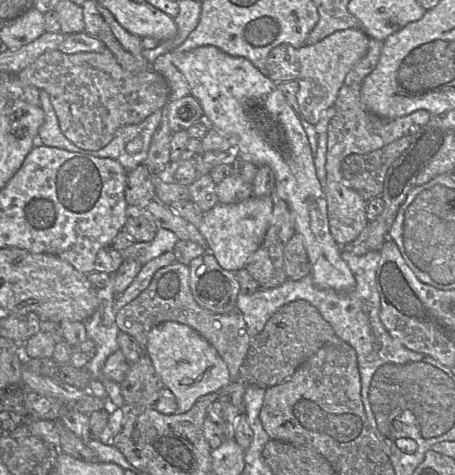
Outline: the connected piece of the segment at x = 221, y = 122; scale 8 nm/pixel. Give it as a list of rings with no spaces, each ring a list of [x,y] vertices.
[[[204,45],[181,54],[175,54],[173,64],[185,77],[191,96],[200,103],[205,120],[211,128],[217,129],[230,139],[235,154],[252,162],[257,167],[268,166],[273,171],[275,190],[286,202],[296,234],[304,242],[310,263],[310,275],[314,283],[324,289],[333,289],[343,293],[351,292],[356,286],[356,280],[341,257],[342,246],[337,244],[330,233],[325,193],[316,175],[313,153],[299,121],[300,114],[297,114],[290,106],[277,88],[277,84],[258,70],[248,59],[228,55],[213,45]]]

